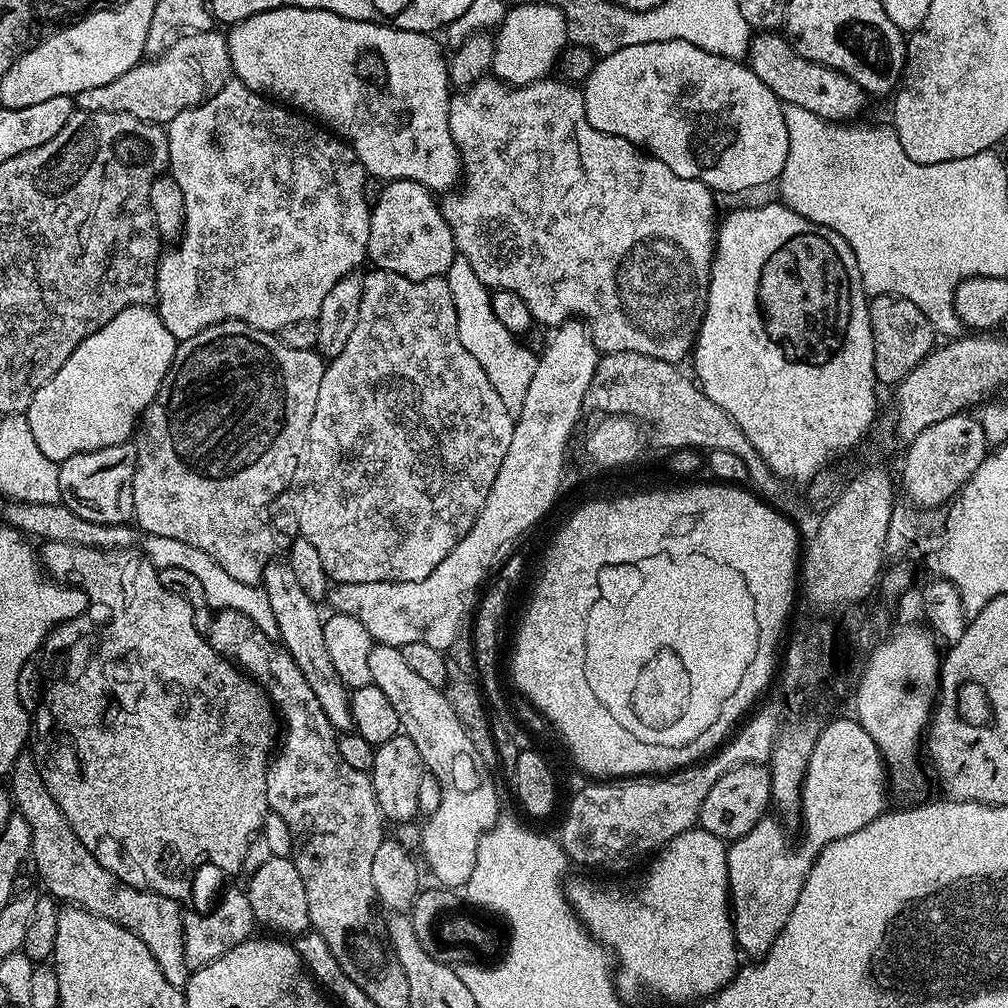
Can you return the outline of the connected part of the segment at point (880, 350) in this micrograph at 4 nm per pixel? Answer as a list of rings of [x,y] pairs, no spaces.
[[[873,296],[868,302],[868,313],[874,334],[874,374],[881,385],[895,386],[932,353],[938,337],[926,314],[906,298]]]

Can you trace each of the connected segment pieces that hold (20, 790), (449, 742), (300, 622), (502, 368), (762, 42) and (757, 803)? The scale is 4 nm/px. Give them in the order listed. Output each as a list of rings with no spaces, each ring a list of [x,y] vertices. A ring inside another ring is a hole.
[[[31,751],[21,752],[14,762],[12,771],[6,781],[10,789],[10,797],[15,811],[30,825],[32,838],[31,863],[36,863],[36,872],[45,884],[47,891],[57,901],[77,908],[85,908],[87,912],[98,914],[102,918],[110,918],[116,924],[121,924],[126,930],[138,934],[158,962],[166,982],[170,986],[183,989],[188,983],[190,969],[184,962],[184,917],[180,912],[182,906],[179,899],[160,896],[158,893],[143,892],[132,885],[120,881],[110,870],[106,870],[82,846],[78,834],[66,822],[66,814],[54,802],[54,794],[46,790],[46,782],[36,765],[36,757]]]
[[[373,643],[370,650],[370,678],[378,690],[390,698],[394,710],[398,710],[403,735],[408,736],[414,746],[418,746],[425,769],[438,778],[438,786],[442,790],[442,802],[438,802],[438,810],[427,817],[428,825],[422,828],[423,863],[426,868],[428,863],[437,885],[467,885],[474,870],[478,842],[502,816],[500,796],[488,773],[491,772],[489,765],[484,764],[478,750],[474,750],[474,742],[470,742],[470,734],[466,734],[462,722],[458,722],[458,714],[454,714],[454,706],[450,706],[447,695],[424,681],[402,659],[399,648]]]
[[[273,562],[264,572],[262,587],[269,596],[270,608],[277,620],[277,637],[284,649],[298,662],[298,670],[310,682],[310,690],[318,698],[322,710],[326,710],[326,718],[330,718],[332,727],[337,730],[352,728],[352,711],[350,710],[350,692],[344,683],[338,678],[338,670],[334,670],[334,661],[330,659],[330,653],[326,650],[326,638],[322,635],[325,617],[320,616],[321,605],[312,600],[302,590],[294,576],[294,570],[287,562]]]
[[[457,255],[448,267],[446,279],[450,294],[454,294],[454,310],[458,310],[458,338],[462,338],[462,346],[466,346],[478,366],[486,370],[486,378],[490,378],[490,386],[498,390],[498,398],[502,398],[506,410],[513,414],[520,412],[522,402],[526,402],[526,390],[530,390],[530,381],[534,379],[537,353],[519,344],[517,333],[506,330],[506,326],[498,322],[492,292],[480,281],[478,274],[474,274],[474,266],[470,266],[465,256]]]
[[[764,30],[753,35],[751,44],[748,45],[746,63],[766,86],[784,104],[797,104],[810,114],[818,114],[818,118],[833,122],[852,122],[855,116],[864,112],[864,107],[870,103],[869,97],[846,74],[833,68],[822,66],[818,62],[810,62],[802,58],[792,49],[791,40],[772,30]]]
[[[740,764],[729,772],[723,772],[718,782],[710,786],[706,802],[702,802],[699,827],[725,842],[742,838],[742,834],[750,834],[756,823],[764,819],[772,804],[771,777],[771,771],[764,764]]]

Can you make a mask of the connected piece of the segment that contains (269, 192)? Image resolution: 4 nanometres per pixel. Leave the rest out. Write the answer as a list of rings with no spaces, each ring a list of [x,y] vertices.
[[[232,78],[232,79],[229,79],[229,81],[228,81],[228,83],[227,83],[227,84],[225,84],[225,86],[224,86],[224,88],[223,88],[223,89],[222,89],[222,90],[221,90],[221,92],[219,92],[219,93],[218,93],[218,94],[216,94],[216,95],[214,95],[214,96],[212,96],[212,97],[210,97],[210,98],[209,98],[209,99],[208,99],[208,100],[206,100],[206,101],[204,101],[204,102],[203,102],[203,104],[200,104],[200,105],[199,105],[199,106],[197,106],[197,107],[194,107],[194,108],[187,108],[187,109],[186,109],[186,110],[182,110],[182,111],[181,111],[181,112],[180,112],[180,113],[178,113],[178,115],[176,115],[176,116],[175,116],[175,117],[174,117],[174,118],[173,118],[173,120],[171,120],[171,121],[170,121],[170,123],[169,123],[169,124],[168,124],[168,125],[167,125],[167,126],[166,126],[166,131],[167,131],[167,134],[168,134],[168,168],[169,168],[169,169],[170,169],[170,175],[172,175],[172,177],[174,177],[174,179],[176,179],[176,181],[177,181],[177,182],[178,182],[178,186],[182,186],[182,198],[186,198],[186,222],[185,222],[185,223],[184,223],[184,234],[183,234],[183,236],[181,236],[181,237],[180,237],[180,239],[179,239],[179,241],[178,241],[178,247],[180,247],[180,249],[178,249],[178,250],[177,250],[177,252],[168,252],[168,251],[165,251],[165,252],[164,252],[164,253],[163,253],[163,255],[161,255],[161,257],[160,257],[160,264],[159,264],[159,266],[158,266],[158,267],[157,267],[157,268],[156,268],[156,298],[155,298],[155,304],[154,304],[154,307],[155,307],[155,309],[156,309],[156,311],[157,311],[157,312],[159,312],[159,313],[160,313],[160,317],[161,317],[161,318],[162,318],[162,322],[163,322],[163,323],[164,323],[164,325],[165,325],[165,326],[166,326],[166,330],[170,330],[170,334],[174,334],[174,338],[175,338],[175,339],[176,339],[176,341],[177,341],[177,342],[179,342],[179,341],[181,341],[181,340],[185,340],[185,339],[186,339],[186,338],[194,338],[194,334],[198,334],[198,333],[199,333],[199,332],[201,332],[201,331],[202,331],[202,330],[206,330],[206,329],[207,329],[207,328],[208,328],[208,327],[209,327],[209,326],[211,326],[211,325],[212,325],[212,324],[221,324],[221,323],[222,323],[222,322],[226,322],[226,321],[227,321],[227,320],[241,320],[241,321],[242,321],[242,322],[246,322],[246,323],[247,323],[247,324],[249,324],[249,325],[250,325],[250,326],[254,326],[254,327],[255,327],[255,328],[257,328],[257,329],[258,329],[258,330],[262,330],[262,331],[263,331],[263,332],[270,332],[270,333],[273,333],[273,334],[276,334],[276,333],[279,333],[279,331],[280,331],[280,329],[281,329],[281,328],[285,328],[285,327],[286,327],[286,326],[290,326],[290,325],[291,325],[291,324],[293,324],[293,323],[294,323],[294,322],[302,322],[302,321],[303,321],[303,320],[310,320],[310,321],[315,321],[315,319],[316,319],[316,316],[317,316],[317,315],[318,315],[318,314],[319,314],[319,313],[320,313],[320,311],[321,311],[321,310],[322,310],[322,301],[324,301],[324,299],[326,299],[326,294],[330,294],[330,290],[334,290],[334,286],[338,286],[338,282],[339,282],[339,281],[340,281],[340,280],[341,280],[341,279],[342,279],[342,278],[343,278],[343,277],[344,277],[344,276],[349,276],[349,274],[350,274],[350,273],[352,273],[352,272],[355,272],[355,271],[357,271],[357,269],[359,269],[359,268],[360,268],[360,267],[361,267],[361,266],[360,266],[360,265],[359,265],[359,264],[360,264],[360,263],[362,263],[362,262],[363,262],[363,263],[365,263],[365,260],[366,260],[366,257],[367,257],[367,255],[368,255],[368,239],[369,239],[369,238],[370,238],[370,205],[368,205],[368,203],[367,203],[367,202],[366,202],[366,198],[365,198],[365,197],[364,197],[364,178],[365,178],[365,175],[366,175],[366,173],[365,173],[365,171],[364,171],[364,167],[362,167],[362,165],[361,165],[361,164],[360,164],[360,159],[358,159],[358,157],[357,157],[357,156],[356,156],[356,151],[354,151],[354,149],[352,149],[352,145],[351,145],[351,143],[348,143],[348,142],[345,142],[345,141],[343,141],[343,140],[341,140],[341,139],[340,139],[340,137],[339,137],[339,136],[337,136],[337,135],[335,135],[335,134],[333,134],[333,133],[332,133],[332,132],[331,132],[331,131],[329,131],[329,129],[328,129],[328,128],[327,128],[327,127],[324,127],[324,126],[321,126],[321,125],[320,125],[320,124],[319,124],[319,123],[317,123],[317,121],[315,121],[315,120],[313,120],[313,119],[311,119],[311,118],[309,118],[309,117],[307,117],[307,116],[305,116],[305,115],[303,115],[303,114],[301,114],[301,113],[300,113],[300,112],[299,112],[299,111],[296,111],[296,110],[293,110],[293,109],[292,109],[292,108],[291,108],[291,107],[288,107],[288,106],[285,106],[285,105],[283,105],[283,104],[281,104],[281,103],[279,103],[279,102],[273,102],[273,101],[272,101],[272,100],[271,100],[271,99],[269,99],[269,97],[268,97],[268,96],[267,96],[267,95],[264,95],[264,94],[261,94],[261,93],[258,93],[258,92],[256,92],[256,91],[252,91],[252,90],[250,90],[250,89],[249,89],[249,88],[248,88],[248,87],[246,87],[246,86],[245,86],[245,84],[244,84],[244,83],[242,83],[242,82],[241,82],[241,81],[240,81],[240,80],[237,80],[237,79],[235,79],[235,78]]]

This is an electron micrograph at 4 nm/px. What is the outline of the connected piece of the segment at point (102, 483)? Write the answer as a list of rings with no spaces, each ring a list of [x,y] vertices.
[[[132,442],[106,446],[102,450],[74,454],[70,458],[59,461],[58,490],[60,503],[64,504],[78,518],[86,518],[86,522],[99,524],[128,524],[133,519],[134,510],[134,470],[136,469],[136,445]]]

